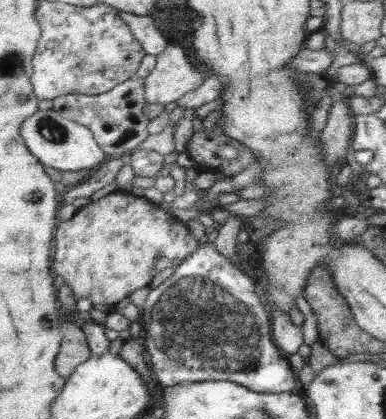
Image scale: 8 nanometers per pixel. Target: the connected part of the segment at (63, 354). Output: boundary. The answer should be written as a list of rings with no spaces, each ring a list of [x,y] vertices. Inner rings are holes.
[[[62,317],[60,331],[62,340],[55,359],[55,369],[67,380],[79,363],[89,359],[91,351],[87,345],[86,335],[75,323]]]

